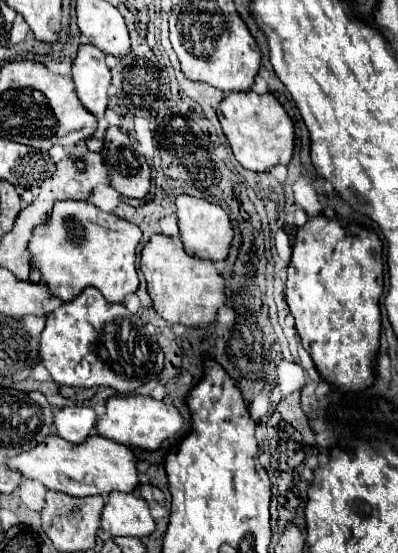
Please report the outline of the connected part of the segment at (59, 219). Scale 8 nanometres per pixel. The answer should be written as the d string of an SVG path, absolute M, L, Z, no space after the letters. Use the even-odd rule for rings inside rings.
M60 201L56 203L48 223L32 231L28 251L32 257L32 269L42 273L42 281L52 297L62 301L74 299L84 287L96 287L108 299L108 303L122 303L128 293L138 289L136 275L136 245L142 231L116 219L110 213L100 211L88 201ZM110 219L112 225L104 227L94 221Z

